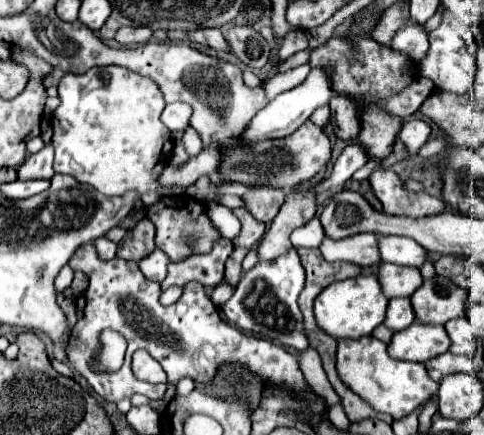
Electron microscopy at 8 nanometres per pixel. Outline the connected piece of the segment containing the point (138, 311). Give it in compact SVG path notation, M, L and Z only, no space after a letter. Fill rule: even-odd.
M89 243L89 245L85 245L85 247L79 247L79 251L71 257L69 265L71 265L73 271L83 271L83 273L87 273L87 277L89 277L89 287L87 287L85 295L83 295L83 297L79 299L79 303L77 303L77 325L73 327L73 341L71 341L71 345L69 345L67 359L69 359L71 367L75 367L75 369L87 379L88 384L95 389L95 393L101 395L105 401L113 401L113 403L115 403L115 401L119 401L121 397L125 397L125 395L131 397L131 395L135 395L135 393L147 395L149 399L161 399L161 397L165 395L165 389L167 389L167 387L165 387L163 383L151 385L151 383L139 381L139 379L133 375L133 371L131 371L131 355L133 355L137 349L145 349L151 357L155 357L155 359L161 363L161 367L165 369L167 379L169 379L171 383L177 383L177 381L179 381L181 377L185 377L185 375L191 375L195 381L205 381L205 379L209 379L209 377L215 375L215 371L217 371L217 367L219 367L221 363L225 363L225 361L235 361L235 363L247 365L249 371L259 373L261 377L269 379L271 383L281 383L281 381L283 381L289 389L301 391L303 395L305 395L305 391L311 391L309 385L307 385L305 379L303 379L303 373L301 373L301 369L299 369L297 359L295 359L287 349L283 349L283 347L279 347L279 345L275 345L275 343L271 343L271 341L267 341L267 339L247 337L247 335L243 335L239 329L235 329L235 327L231 327L229 323L225 323L220 317L219 309L213 304L211 299L205 295L201 283L187 283L187 285L185 285L185 291L183 291L183 295L181 295L181 299L179 299L177 303L173 303L171 307L163 307L163 305L159 303L159 283L153 283L153 281L145 279L143 273L139 271L137 263L133 263L133 261L123 261L123 259L117 259L117 257L111 259L111 261L101 261L101 259L97 257L97 253L95 253L93 243ZM103 329L115 329L115 331L119 331L119 333L127 339L127 343L129 343L127 355L125 355L125 363L123 363L123 367L121 367L119 371L115 371L115 373L93 373L91 367L89 367L89 359L91 359L93 351L95 351L97 345L99 345L99 339L97 339L97 337L99 337L99 333L101 333Z

